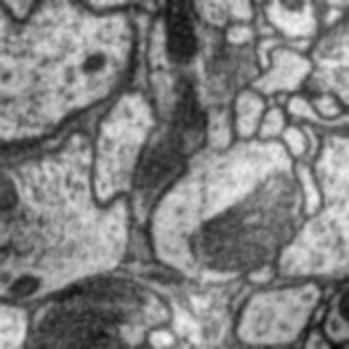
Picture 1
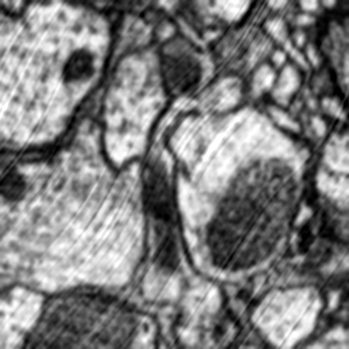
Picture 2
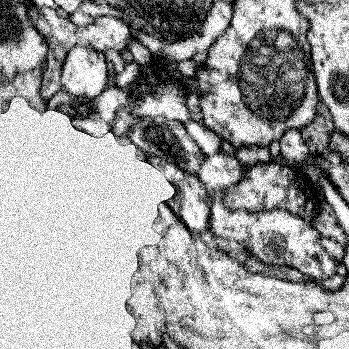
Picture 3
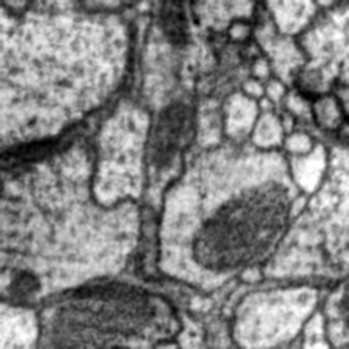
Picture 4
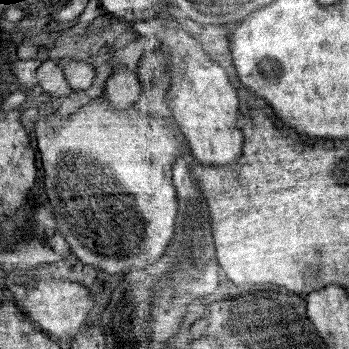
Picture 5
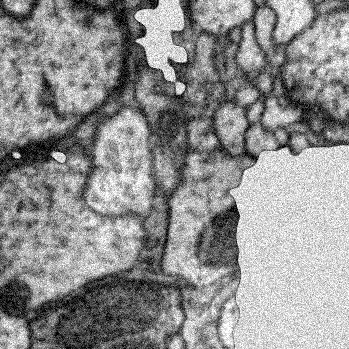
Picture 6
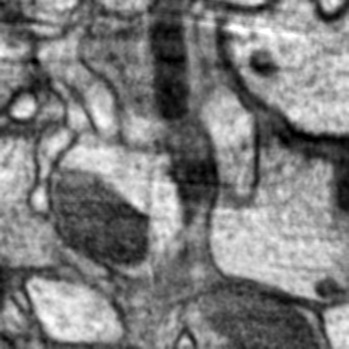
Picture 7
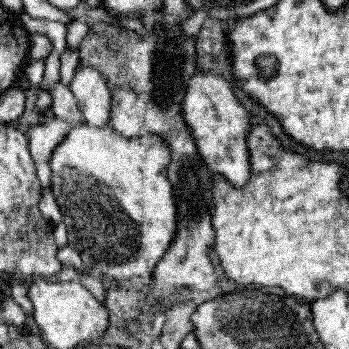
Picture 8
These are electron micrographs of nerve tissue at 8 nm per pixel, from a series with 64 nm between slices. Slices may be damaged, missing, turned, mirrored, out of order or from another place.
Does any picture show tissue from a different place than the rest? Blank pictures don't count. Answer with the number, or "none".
3

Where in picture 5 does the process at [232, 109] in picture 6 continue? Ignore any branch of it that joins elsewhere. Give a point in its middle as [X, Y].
[80, 76]

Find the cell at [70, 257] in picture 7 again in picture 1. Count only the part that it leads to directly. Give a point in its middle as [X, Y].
[262, 276]

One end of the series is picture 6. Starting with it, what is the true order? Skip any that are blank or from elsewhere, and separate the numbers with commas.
6, 4, 1, 7, 8, 2, 5

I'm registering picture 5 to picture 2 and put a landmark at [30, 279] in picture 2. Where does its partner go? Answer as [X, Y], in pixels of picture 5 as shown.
[321, 277]

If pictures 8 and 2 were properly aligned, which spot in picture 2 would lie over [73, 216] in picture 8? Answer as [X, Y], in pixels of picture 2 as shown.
[276, 221]

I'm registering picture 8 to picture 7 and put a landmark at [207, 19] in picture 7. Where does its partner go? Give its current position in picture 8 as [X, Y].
[212, 29]

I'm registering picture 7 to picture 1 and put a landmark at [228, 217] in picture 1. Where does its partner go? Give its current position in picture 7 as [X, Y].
[124, 209]

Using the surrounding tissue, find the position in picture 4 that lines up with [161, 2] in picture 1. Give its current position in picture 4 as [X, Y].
[156, 6]

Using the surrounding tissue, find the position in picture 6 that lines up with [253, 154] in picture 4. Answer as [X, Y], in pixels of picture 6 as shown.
[251, 156]

